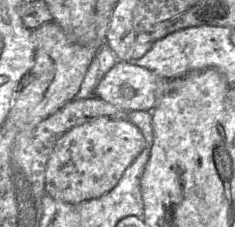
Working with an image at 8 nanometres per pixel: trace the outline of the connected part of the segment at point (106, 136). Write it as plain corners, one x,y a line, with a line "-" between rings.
98,118
75,126
53,147
46,165
45,193
70,204
98,198
116,186
144,147
142,132
127,119

